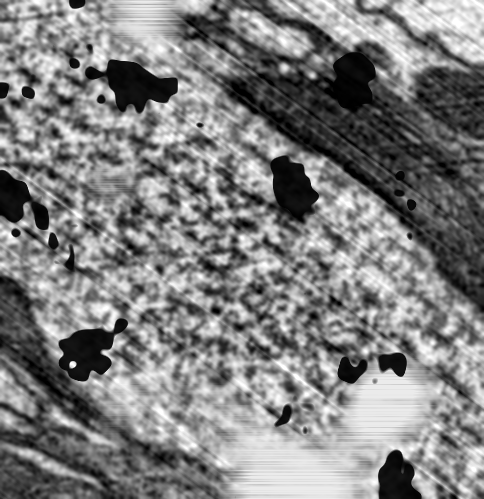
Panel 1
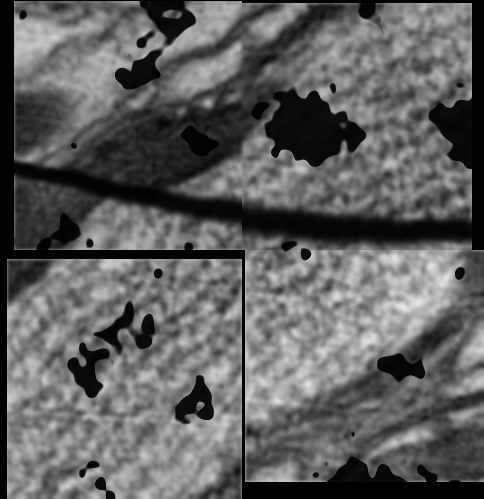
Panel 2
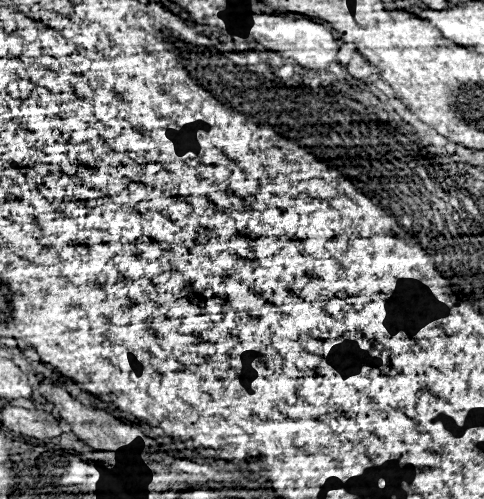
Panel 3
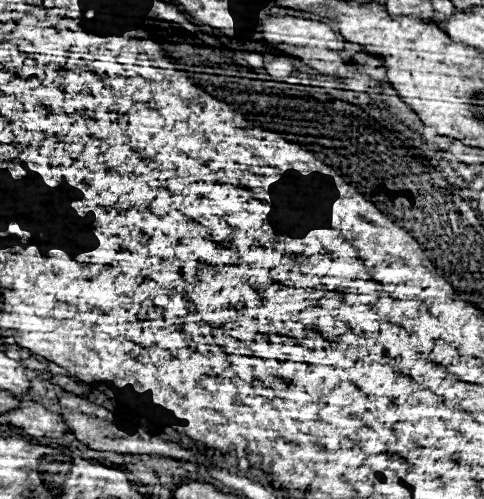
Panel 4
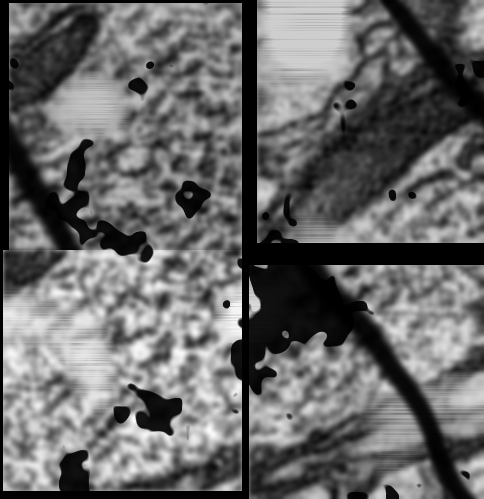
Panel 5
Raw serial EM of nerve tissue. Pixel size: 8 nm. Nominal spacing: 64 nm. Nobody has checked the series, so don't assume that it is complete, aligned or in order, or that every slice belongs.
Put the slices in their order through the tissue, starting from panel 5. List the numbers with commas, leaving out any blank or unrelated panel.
5, 4, 3, 2, 1

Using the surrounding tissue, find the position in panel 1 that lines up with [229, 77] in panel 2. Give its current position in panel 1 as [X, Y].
[264, 46]

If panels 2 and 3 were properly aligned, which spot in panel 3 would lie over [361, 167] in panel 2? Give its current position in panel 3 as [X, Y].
[107, 137]

